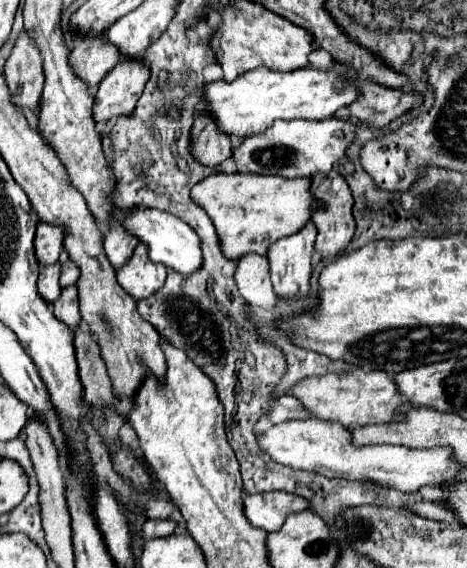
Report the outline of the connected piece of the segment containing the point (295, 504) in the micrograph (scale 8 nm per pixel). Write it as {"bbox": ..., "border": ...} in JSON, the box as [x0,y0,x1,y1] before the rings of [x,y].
{"bbox":[243,491,309,533],"border":[[[271,491],[271,493],[255,493],[247,495],[243,501],[245,517],[253,527],[259,527],[267,533],[279,531],[285,523],[287,513],[309,509],[305,497],[295,497],[293,493]]]}

